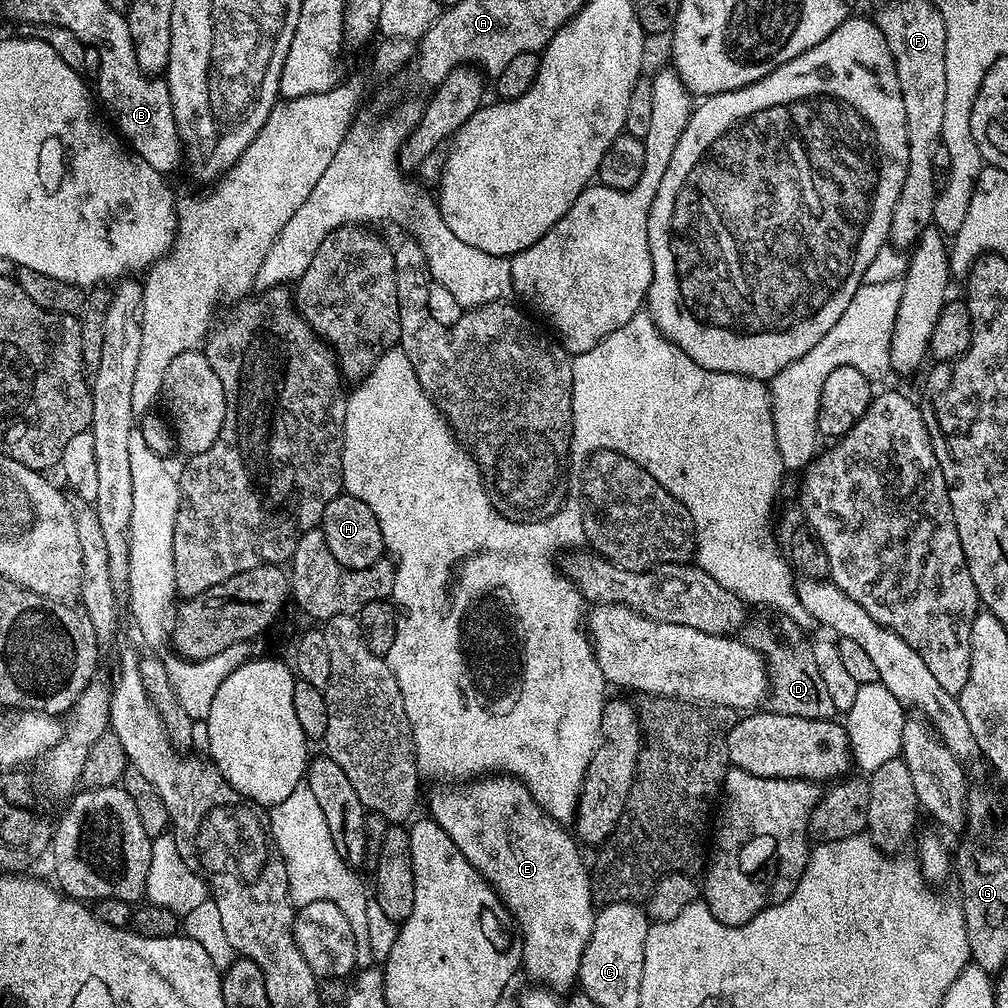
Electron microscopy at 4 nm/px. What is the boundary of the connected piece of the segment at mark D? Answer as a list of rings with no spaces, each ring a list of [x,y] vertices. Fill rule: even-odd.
[[[772,618],[747,629],[746,642],[754,651],[762,653],[768,666],[770,677],[770,708],[773,712],[801,716],[811,720],[831,720],[837,715],[834,702],[830,702],[830,694],[822,682],[822,674],[818,674],[818,662],[814,662],[813,641],[807,640],[805,629],[799,628],[794,621],[787,618]]]

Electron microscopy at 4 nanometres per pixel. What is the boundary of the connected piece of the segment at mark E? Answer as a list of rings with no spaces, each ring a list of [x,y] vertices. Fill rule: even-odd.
[[[485,774],[467,782],[456,782],[451,786],[436,786],[428,796],[427,815],[466,854],[466,862],[486,878],[486,882],[499,894],[505,908],[512,913],[520,934],[520,945],[524,951],[523,971],[537,985],[553,992],[567,993],[571,984],[580,978],[582,955],[594,930],[597,911],[594,907],[592,886],[587,883],[580,860],[572,843],[575,838],[561,821],[538,806],[530,790],[515,776]]]

